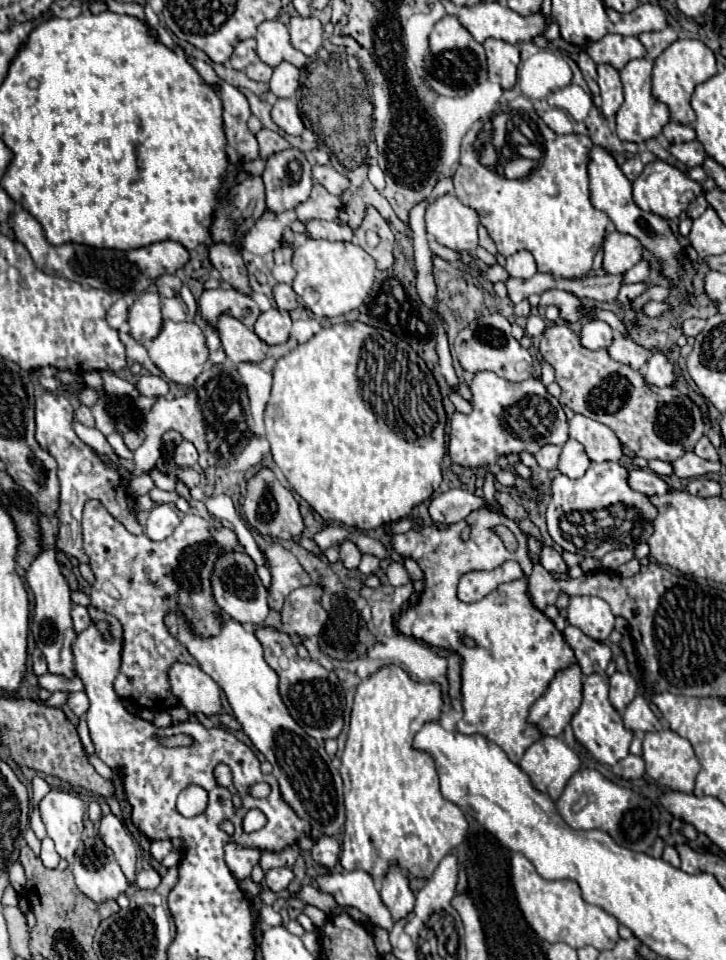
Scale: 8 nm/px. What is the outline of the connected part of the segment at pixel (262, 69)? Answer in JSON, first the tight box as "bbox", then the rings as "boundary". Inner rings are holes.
{"bbox":[245,61,273,81],"boundary":[[[257,61],[257,63],[251,63],[251,65],[245,69],[245,73],[247,73],[251,79],[255,79],[255,81],[269,81],[273,69],[271,69],[267,63]]]}

